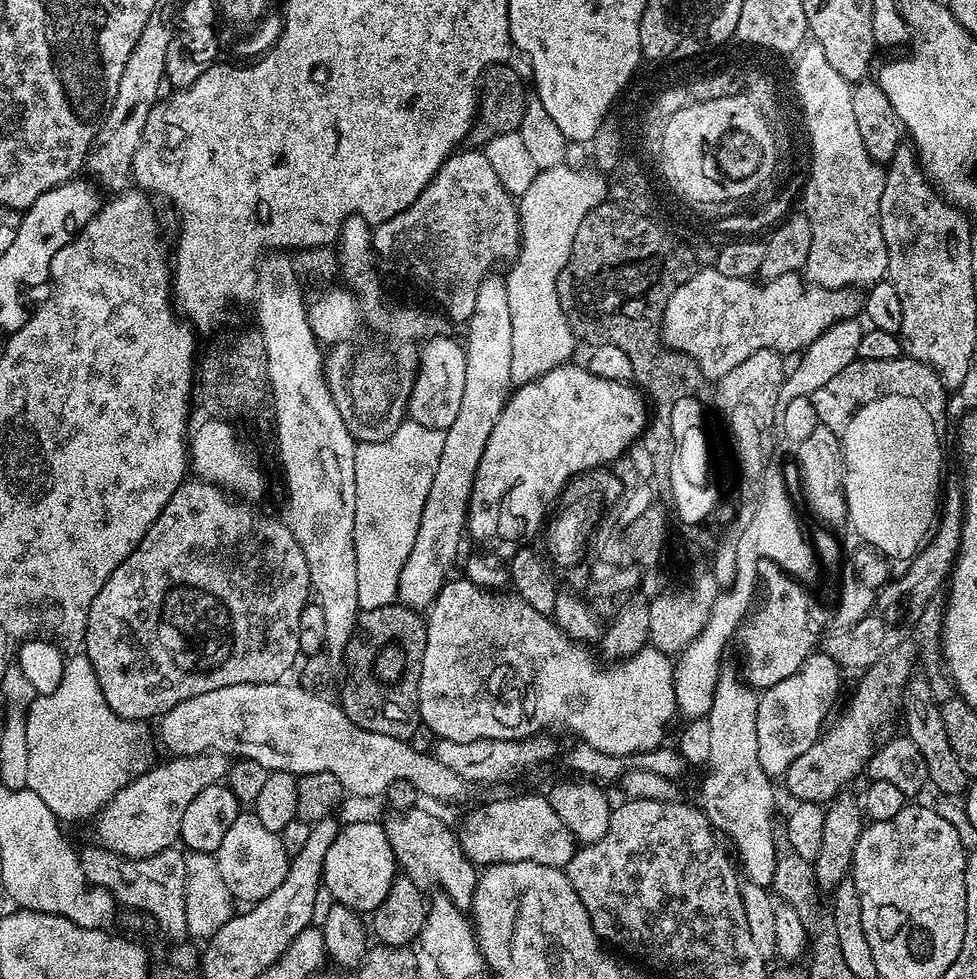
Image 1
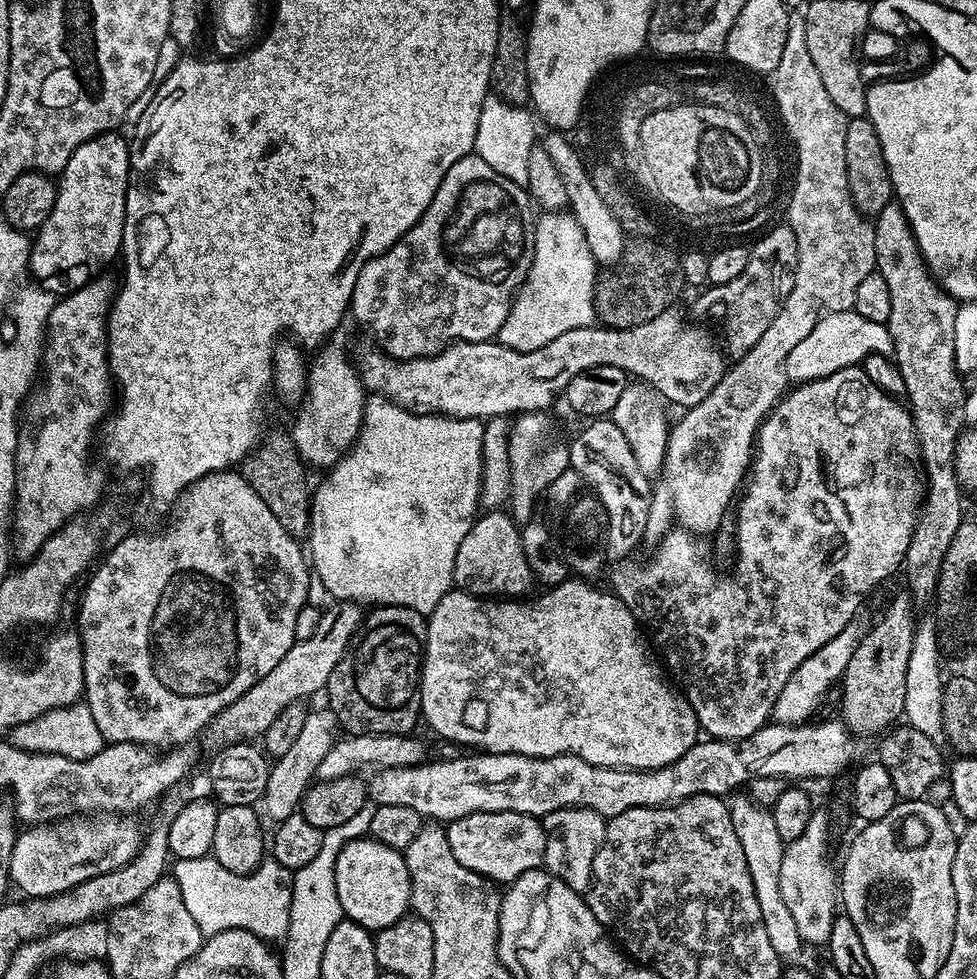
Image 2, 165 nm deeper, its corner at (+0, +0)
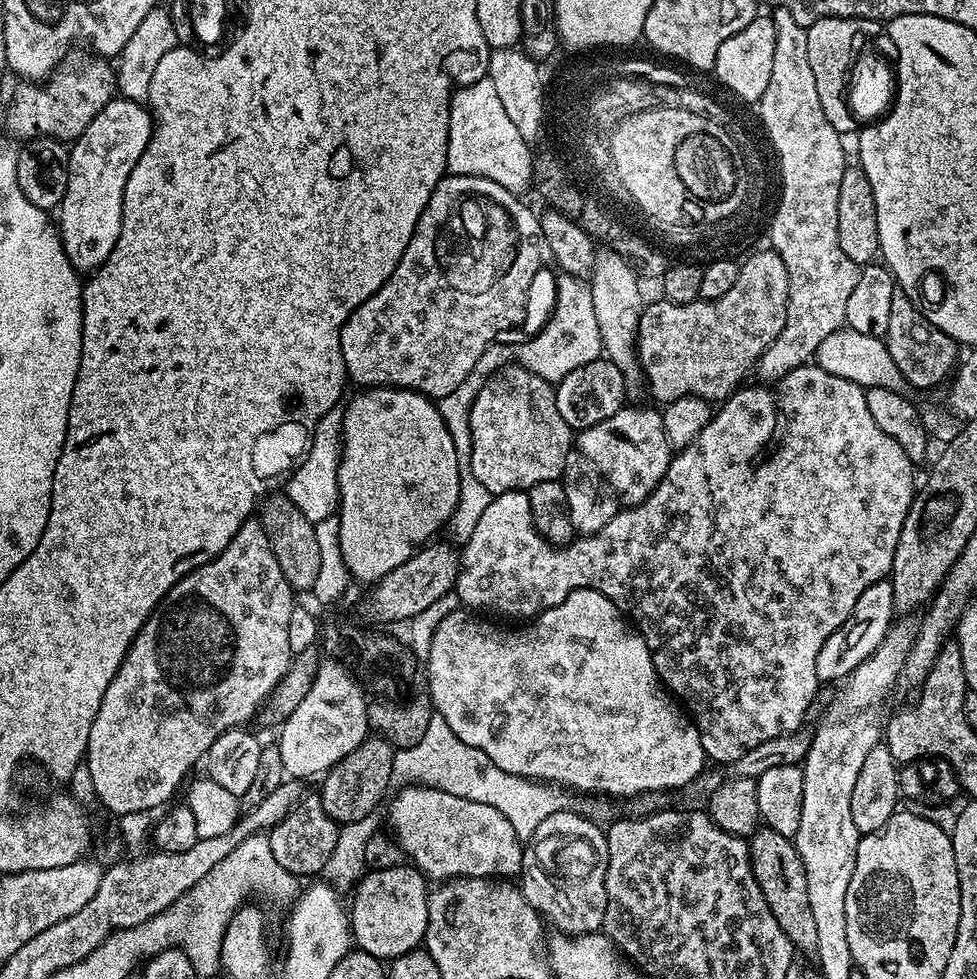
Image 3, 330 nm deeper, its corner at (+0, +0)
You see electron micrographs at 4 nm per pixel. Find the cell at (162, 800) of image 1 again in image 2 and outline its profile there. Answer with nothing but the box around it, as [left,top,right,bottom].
[8,814,142,898]

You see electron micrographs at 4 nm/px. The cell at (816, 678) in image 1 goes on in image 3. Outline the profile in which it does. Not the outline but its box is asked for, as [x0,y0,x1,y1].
[817,578,896,682]

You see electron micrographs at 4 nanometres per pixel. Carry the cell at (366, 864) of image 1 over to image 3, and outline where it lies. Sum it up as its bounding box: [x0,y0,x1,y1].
[350,863,430,962]

